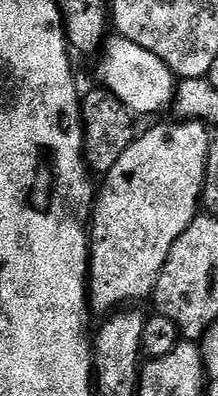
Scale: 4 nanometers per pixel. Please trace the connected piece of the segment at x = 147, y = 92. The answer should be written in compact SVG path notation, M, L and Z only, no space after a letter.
M112 35L104 42L100 59L99 84L118 95L133 115L160 113L173 104L178 78L162 59L158 59L158 55L146 51L146 47L138 47L138 43L130 43L130 39Z

